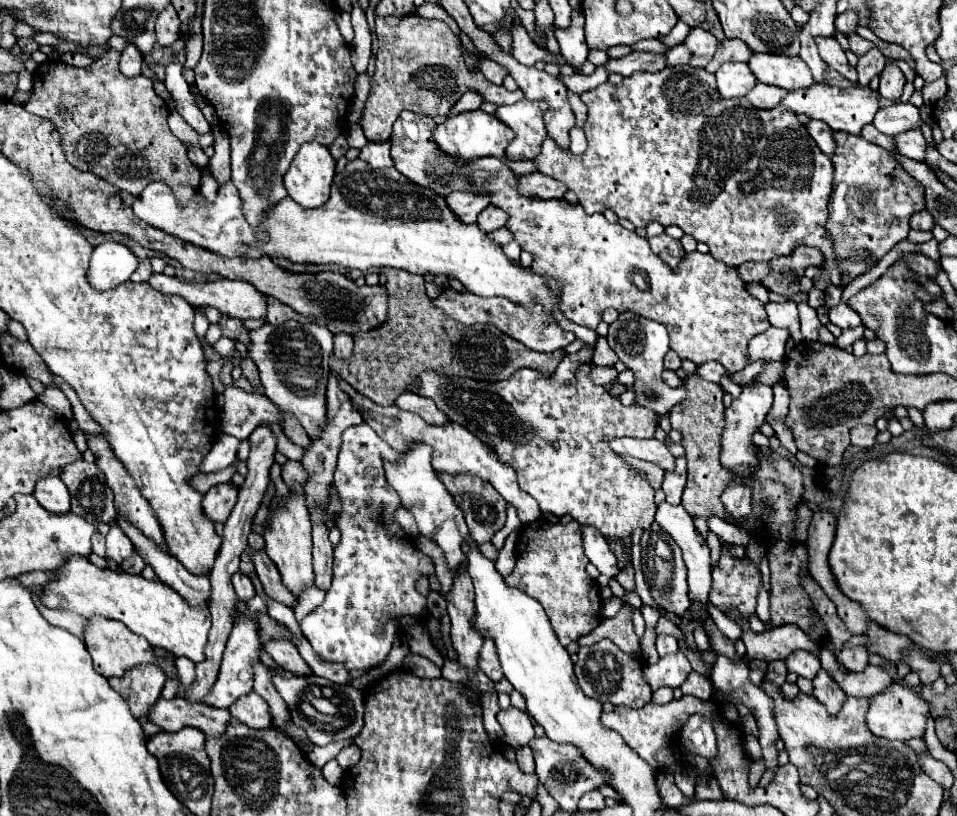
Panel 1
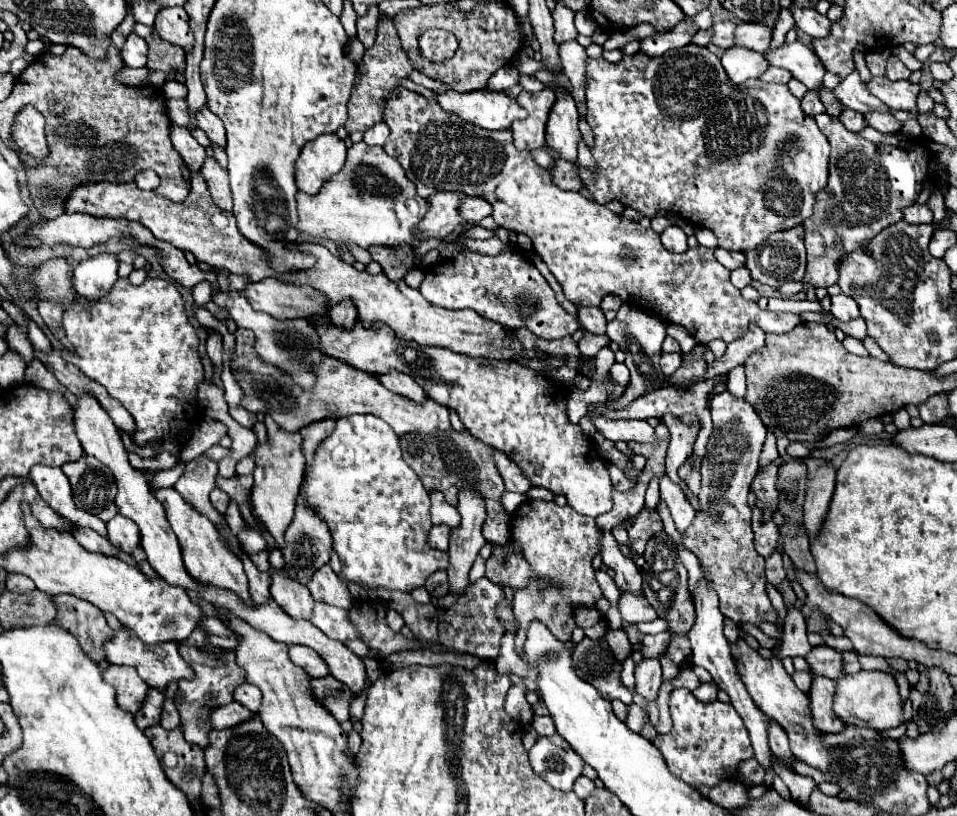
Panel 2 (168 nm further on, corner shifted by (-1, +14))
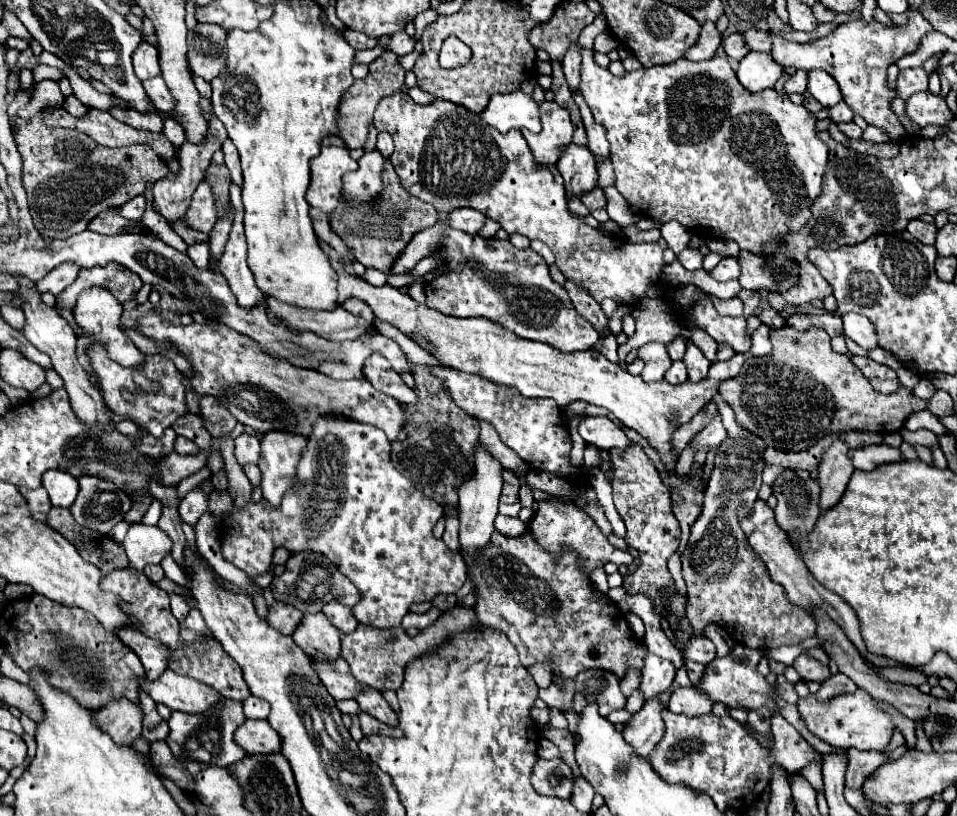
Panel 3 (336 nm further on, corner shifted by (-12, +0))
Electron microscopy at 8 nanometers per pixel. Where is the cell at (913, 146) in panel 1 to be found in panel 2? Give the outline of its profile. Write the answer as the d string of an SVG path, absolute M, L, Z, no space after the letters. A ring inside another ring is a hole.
M872 111L864 115L866 125L880 131L880 133L898 133L902 129L902 123L898 123L890 113L886 111Z

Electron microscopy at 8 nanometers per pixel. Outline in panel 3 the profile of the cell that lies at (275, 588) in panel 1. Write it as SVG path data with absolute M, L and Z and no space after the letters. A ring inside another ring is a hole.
M323 613L317 615L305 615L297 629L293 631L293 641L307 653L313 655L315 651L325 653L329 659L337 659L341 653L341 633L329 619L325 619Z

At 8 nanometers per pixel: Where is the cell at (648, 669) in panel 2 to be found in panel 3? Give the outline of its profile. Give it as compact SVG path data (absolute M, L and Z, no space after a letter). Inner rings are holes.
M657 695L657 699L645 701L643 709L625 723L623 737L635 749L637 755L647 757L653 751L653 747L663 739L665 735L665 723L661 719L663 711L665 705Z

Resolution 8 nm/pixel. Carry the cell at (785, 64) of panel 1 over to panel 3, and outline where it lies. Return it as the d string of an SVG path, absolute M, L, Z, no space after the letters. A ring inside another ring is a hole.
M811 69L807 71L807 91L823 105L823 107L833 107L835 103L839 103L841 91L837 87L837 81L827 75L827 71L821 69Z

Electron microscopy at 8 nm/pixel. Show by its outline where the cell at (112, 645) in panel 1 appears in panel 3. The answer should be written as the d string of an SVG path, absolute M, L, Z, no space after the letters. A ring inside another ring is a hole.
M167 669L155 681L149 681L147 677L139 677L139 685L143 691L151 695L155 703L163 703L171 711L199 713L221 699L221 695L209 685L183 677L171 669Z

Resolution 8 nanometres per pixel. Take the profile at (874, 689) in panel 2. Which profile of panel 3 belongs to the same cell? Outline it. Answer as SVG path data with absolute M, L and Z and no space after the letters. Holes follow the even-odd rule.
M857 689L851 695L837 695L827 705L821 705L815 699L815 695L809 695L807 699L799 699L797 707L809 731L815 737L823 739L825 743L829 743L831 747L845 747L845 749L855 747L863 751L869 751L869 749L883 751L889 745L891 735L895 731L891 715L885 713L881 707L877 707L875 699L865 689Z

